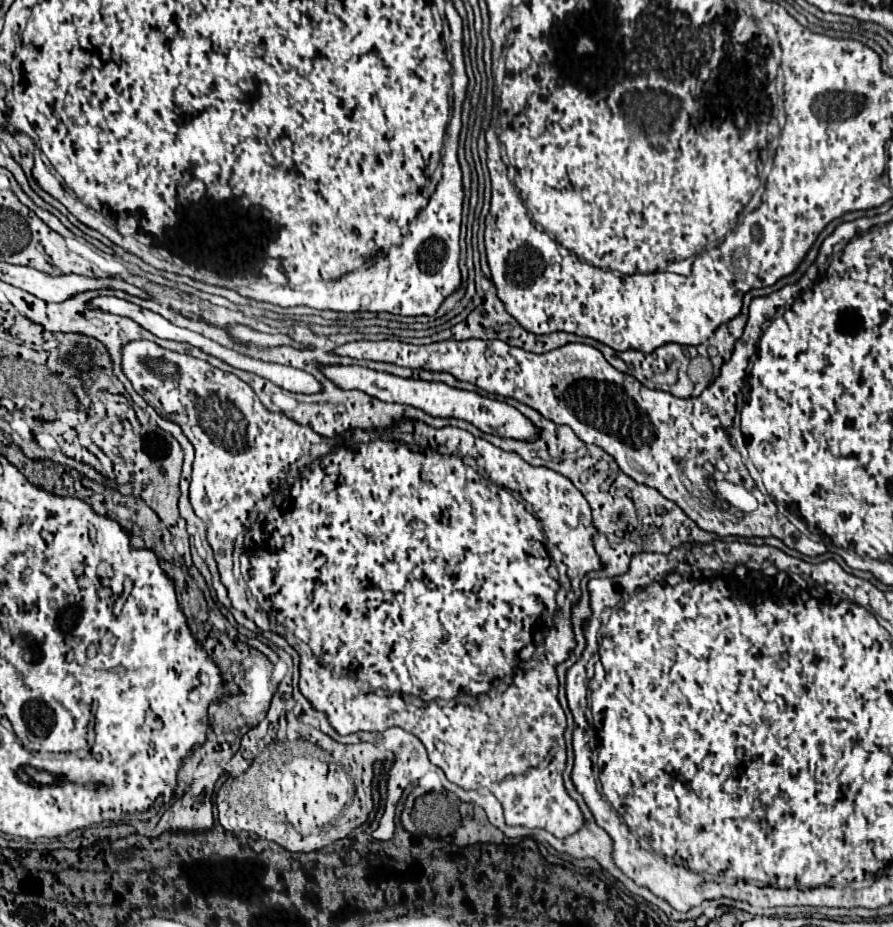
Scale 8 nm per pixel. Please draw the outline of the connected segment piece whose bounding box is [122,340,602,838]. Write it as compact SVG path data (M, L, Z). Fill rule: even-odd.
M148 340L130 342L122 348L122 370L124 370L126 378L132 382L134 390L164 420L178 424L182 428L184 436L192 442L192 446L196 450L196 458L192 464L190 502L192 502L196 516L208 524L206 538L214 550L214 560L218 562L220 582L226 586L228 598L235 609L240 610L248 620L258 624L257 627L262 632L270 630L281 634L291 646L296 648L296 652L300 654L300 692L308 698L312 708L318 712L324 712L328 716L330 726L342 736L358 732L358 730L384 732L392 726L400 726L402 730L412 732L426 746L430 762L440 766L450 782L458 784L464 790L488 788L502 804L506 824L510 824L510 826L544 828L558 838L566 838L566 836L572 836L574 832L578 832L578 828L582 828L582 824L584 824L584 816L582 816L578 804L568 796L564 782L562 782L562 768L564 768L562 764L566 762L566 758L564 758L566 716L564 716L564 710L558 702L556 666L566 656L570 656L570 652L576 646L571 618L558 616L560 614L558 604L565 604L569 595L571 607L572 603L576 603L580 598L580 580L592 570L602 570L602 562L594 550L594 540L592 540L594 534L598 534L598 530L592 524L590 506L588 506L586 498L582 496L582 492L578 492L578 488L574 488L574 484L570 480L566 480L566 476L562 476L550 468L530 466L518 454L504 452L482 438L474 440L474 436L470 432L454 428L454 426L444 426L442 430L436 430L436 428L422 424L420 420L402 420L402 428L418 428L418 434L414 432L416 444L402 442L402 440L376 438L376 434L380 433L367 432L362 429L355 429L352 432L350 444L344 444L343 440L339 440L336 445L332 444L330 439L315 433L309 425L296 424L294 420L290 420L284 414L276 414L276 412L266 410L264 404L254 394L254 390L246 382L242 382L238 376L234 376L230 372L222 372L222 370L214 368L212 364L198 360L194 356L164 350L158 344L148 342ZM470 456L476 458L480 470L484 470L488 480L486 480L486 476L482 476L482 472L478 472L478 468L464 464L464 460ZM272 492L286 492L286 502L276 506L276 532L266 534L266 538L262 538L262 540L256 540L258 548L266 548L268 556L264 556L266 552L262 550L262 556L258 554L258 556L244 558L246 564L242 564L242 578L248 586L246 588L232 574L234 540L245 529L244 522L251 517L252 506ZM514 492L520 492L522 503L526 509L513 497ZM296 512L298 512L298 518L304 514L304 520L300 520L304 524L304 558L292 558L292 562L294 562L292 564L292 562L284 562L284 558L280 558L278 552L280 552L280 548L282 550L288 548L286 546L288 540L284 540L284 538L286 536L294 538L294 534L296 534L294 532L296 530Z

